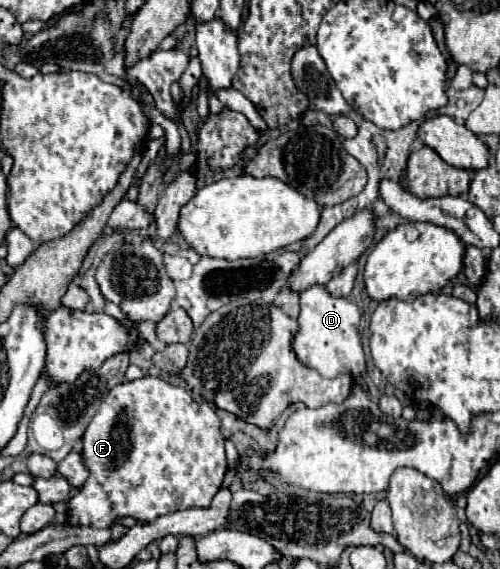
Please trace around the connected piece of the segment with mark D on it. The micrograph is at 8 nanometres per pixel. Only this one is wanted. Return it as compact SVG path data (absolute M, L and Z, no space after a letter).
M314 285L300 293L300 315L298 331L292 341L296 357L306 365L316 369L322 377L334 379L342 373L348 373L352 379L358 379L366 371L366 357L358 335L360 309L348 297L332 297L324 287Z

